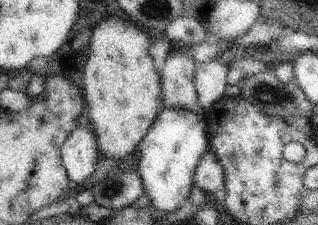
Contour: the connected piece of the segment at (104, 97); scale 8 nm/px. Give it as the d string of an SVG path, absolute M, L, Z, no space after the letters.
M110 16L92 32L84 76L84 111L95 128L100 154L120 159L137 150L136 145L155 123L162 99L161 75L154 67L148 34L130 20Z

